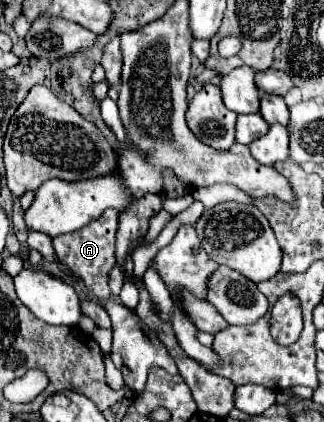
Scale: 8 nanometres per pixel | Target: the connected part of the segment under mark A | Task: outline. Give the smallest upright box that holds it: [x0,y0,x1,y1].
[53,209,117,301]

